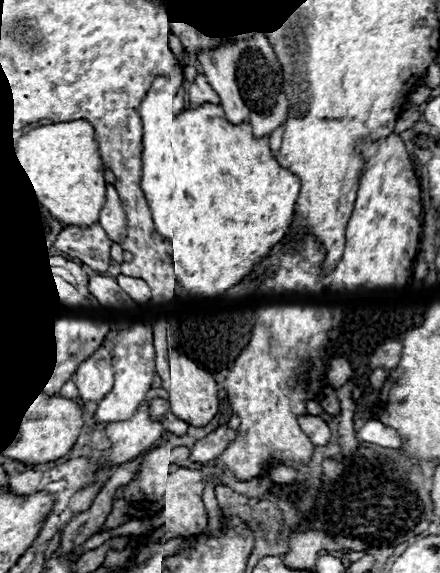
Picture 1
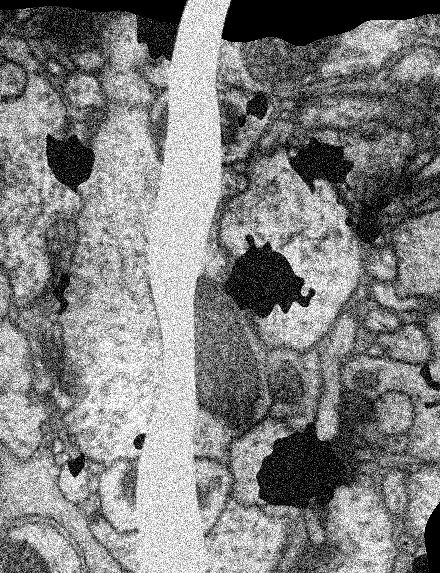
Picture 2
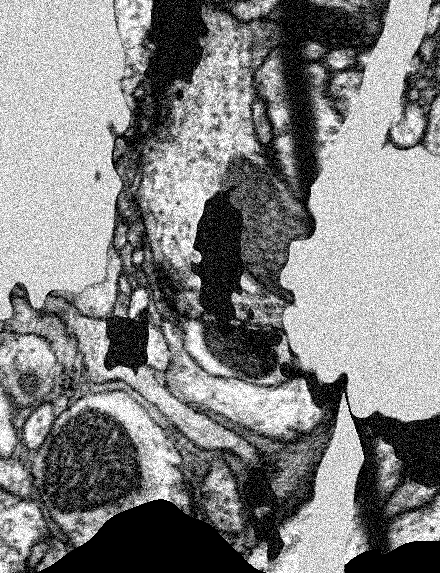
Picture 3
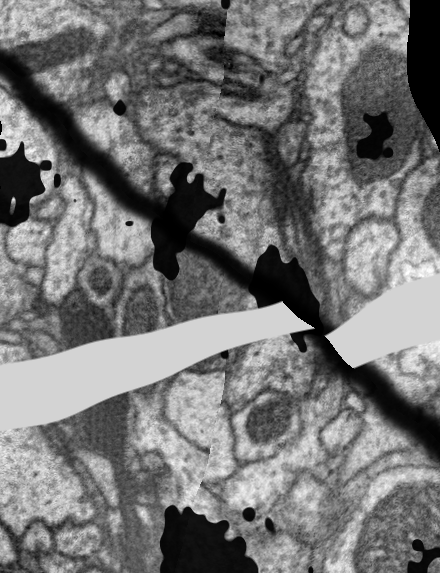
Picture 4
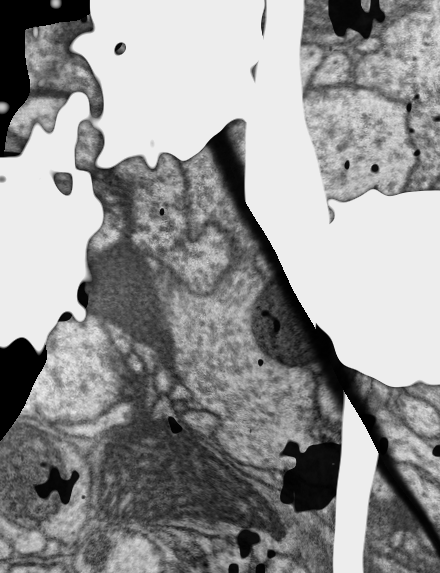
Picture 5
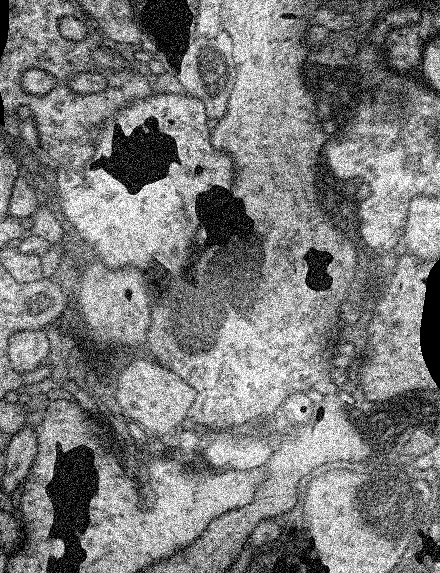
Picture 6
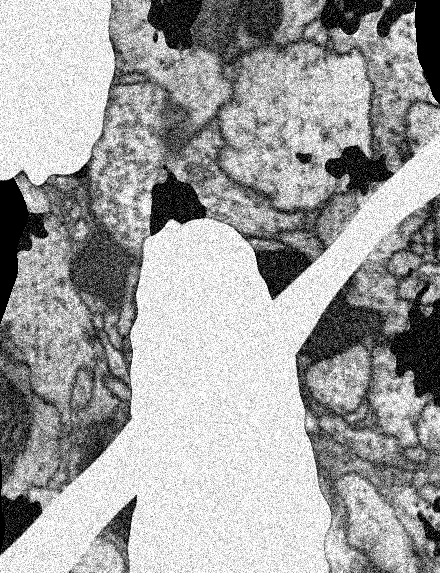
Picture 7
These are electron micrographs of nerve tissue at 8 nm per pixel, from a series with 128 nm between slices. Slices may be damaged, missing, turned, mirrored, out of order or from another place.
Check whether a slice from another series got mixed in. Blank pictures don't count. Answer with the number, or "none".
none

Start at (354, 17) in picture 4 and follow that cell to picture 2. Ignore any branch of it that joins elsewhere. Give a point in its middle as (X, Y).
(9, 82)

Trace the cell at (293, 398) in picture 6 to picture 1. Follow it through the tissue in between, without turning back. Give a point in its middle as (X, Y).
(315, 428)

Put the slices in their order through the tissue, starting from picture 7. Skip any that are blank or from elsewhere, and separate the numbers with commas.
7, 1, 5, 6, 2, 3, 4

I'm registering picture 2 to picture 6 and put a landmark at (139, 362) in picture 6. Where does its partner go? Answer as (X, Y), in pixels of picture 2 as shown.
(282, 415)

